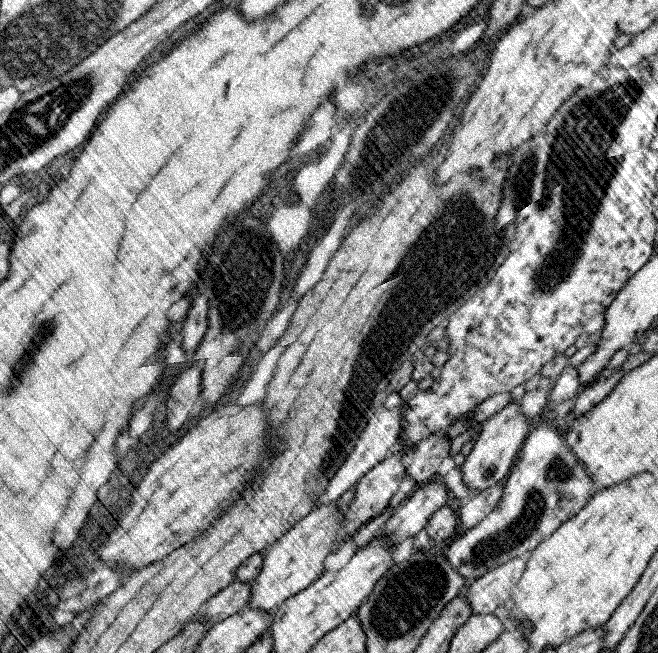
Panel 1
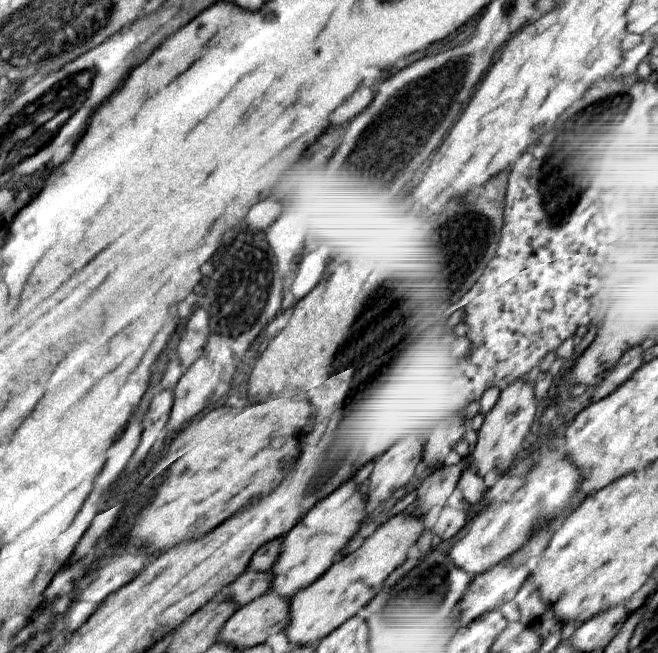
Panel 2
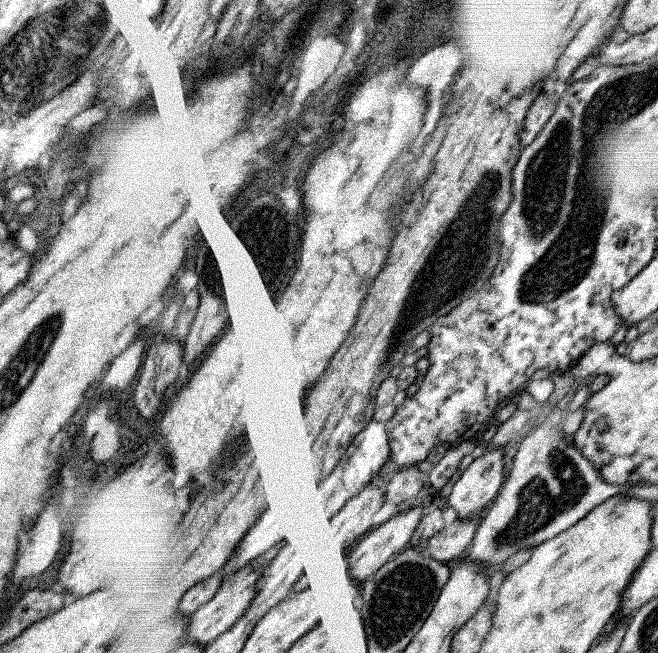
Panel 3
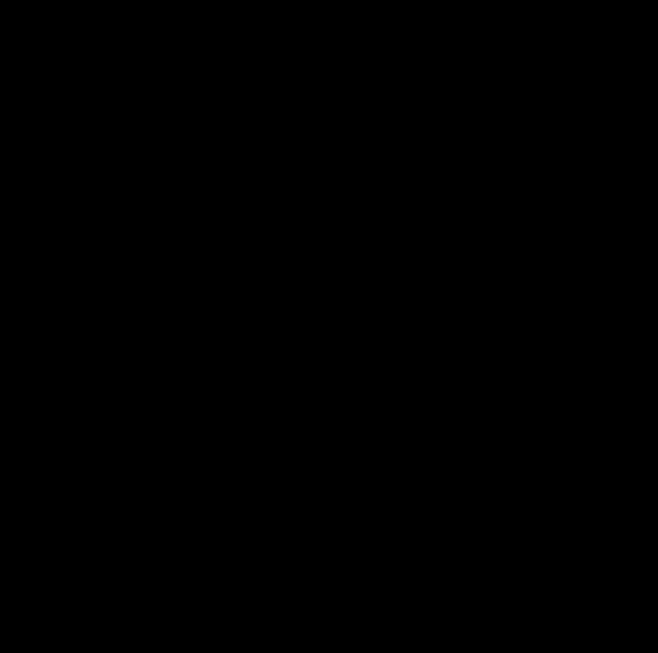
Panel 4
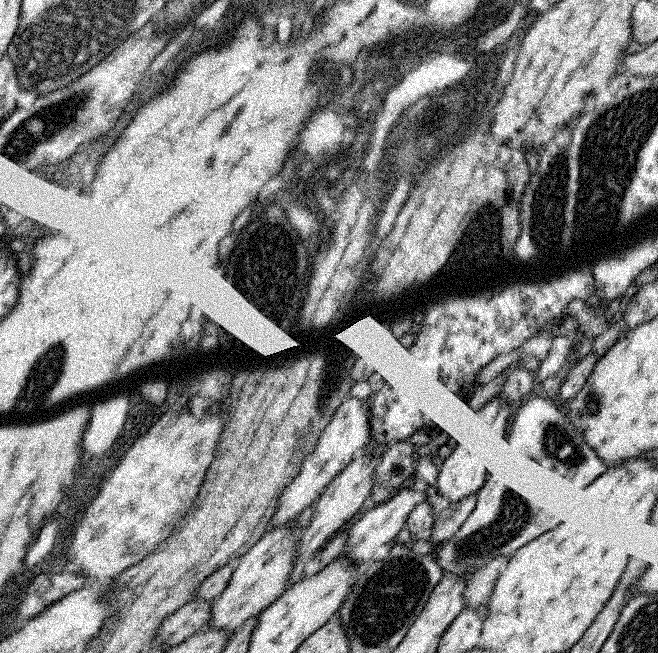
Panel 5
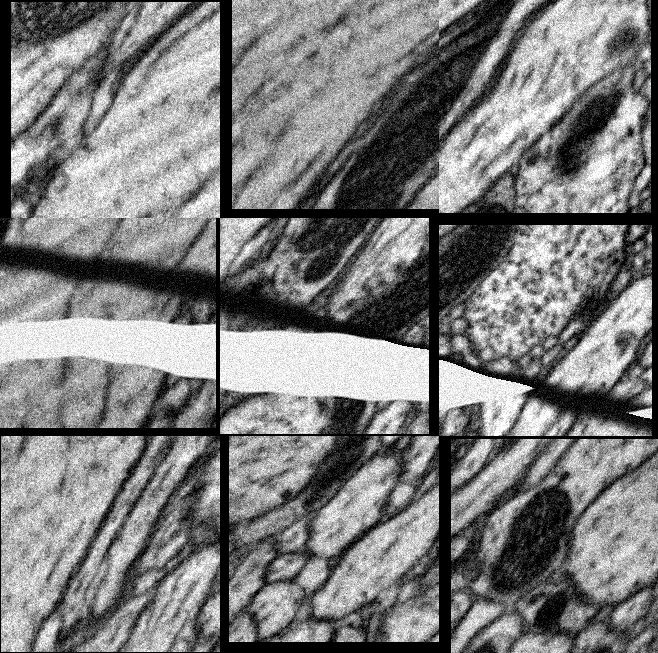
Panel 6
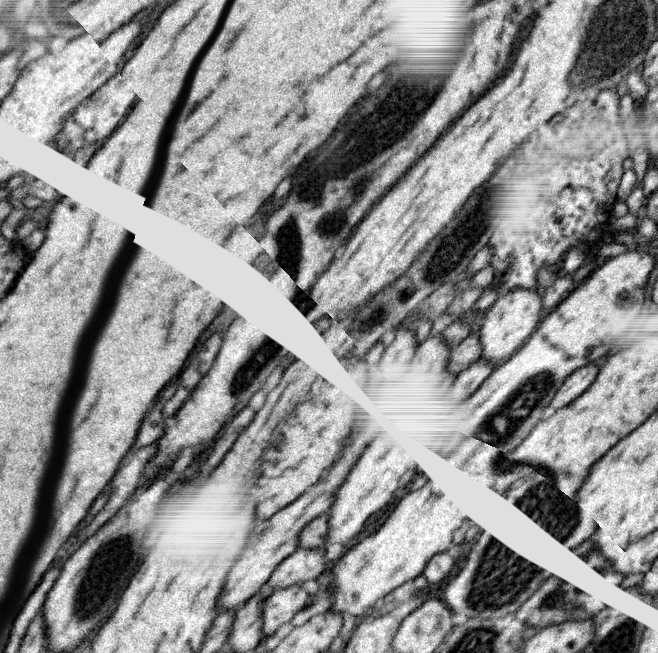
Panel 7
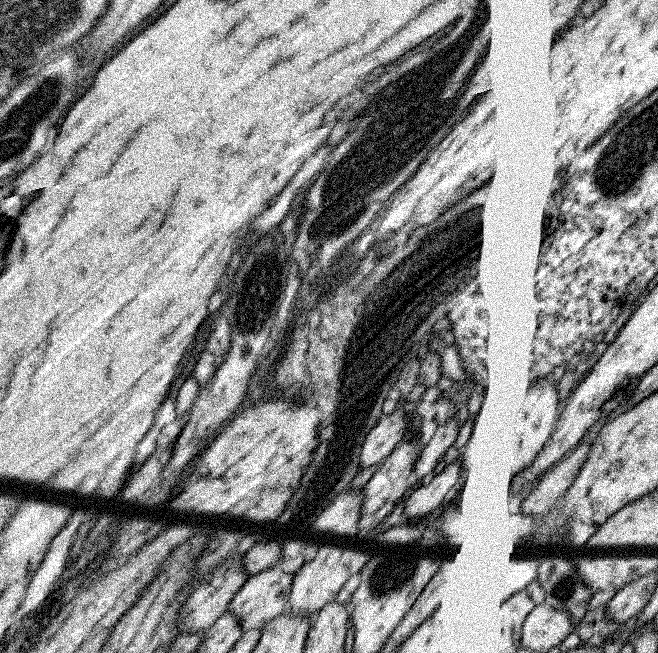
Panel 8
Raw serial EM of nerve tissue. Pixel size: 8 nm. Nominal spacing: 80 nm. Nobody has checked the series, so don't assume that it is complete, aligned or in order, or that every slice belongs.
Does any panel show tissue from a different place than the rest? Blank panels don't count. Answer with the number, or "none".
none

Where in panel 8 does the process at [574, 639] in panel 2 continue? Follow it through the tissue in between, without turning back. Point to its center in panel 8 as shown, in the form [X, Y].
[633, 596]

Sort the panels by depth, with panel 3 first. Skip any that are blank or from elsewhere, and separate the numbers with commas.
3, 5, 1, 2, 8, 6, 7

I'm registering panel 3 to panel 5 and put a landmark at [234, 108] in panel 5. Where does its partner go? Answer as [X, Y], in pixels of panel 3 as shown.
[234, 107]

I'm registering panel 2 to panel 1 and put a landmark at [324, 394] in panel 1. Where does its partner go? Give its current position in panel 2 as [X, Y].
[328, 391]

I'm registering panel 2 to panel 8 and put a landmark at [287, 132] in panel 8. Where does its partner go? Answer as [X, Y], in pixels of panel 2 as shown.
[310, 130]

